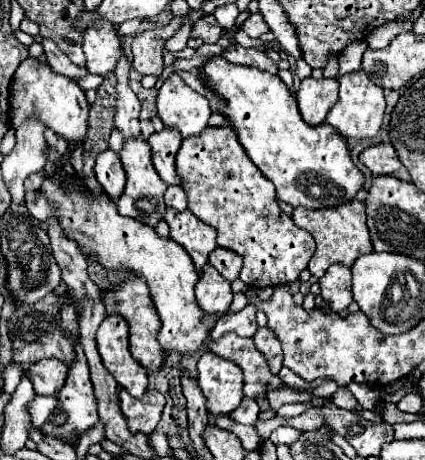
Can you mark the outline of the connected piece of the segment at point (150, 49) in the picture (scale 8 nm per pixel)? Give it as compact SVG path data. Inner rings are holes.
M173 17L167 26L141 32L133 38L133 68L139 74L159 76L163 72L163 44L179 30L183 21L184 18Z

